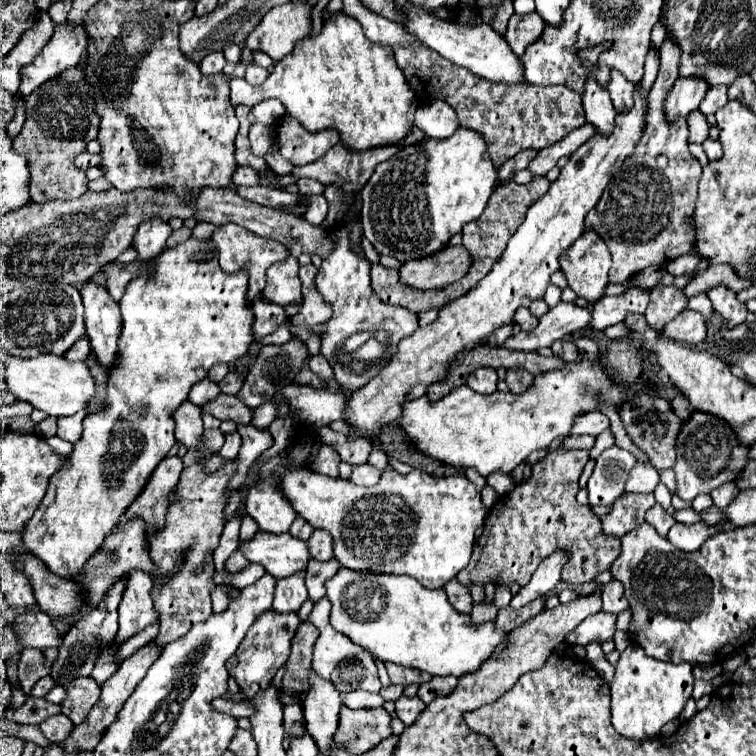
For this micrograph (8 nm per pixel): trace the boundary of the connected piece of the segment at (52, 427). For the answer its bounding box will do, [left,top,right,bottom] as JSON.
[37,416,57,438]

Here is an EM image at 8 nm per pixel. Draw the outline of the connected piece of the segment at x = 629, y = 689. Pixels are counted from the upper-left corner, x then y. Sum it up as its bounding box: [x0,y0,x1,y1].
[611,644,691,740]

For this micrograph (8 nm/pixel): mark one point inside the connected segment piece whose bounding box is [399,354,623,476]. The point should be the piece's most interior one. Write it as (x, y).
(467, 430)

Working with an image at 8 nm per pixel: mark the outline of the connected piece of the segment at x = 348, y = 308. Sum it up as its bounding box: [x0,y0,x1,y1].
[315,218,419,388]

